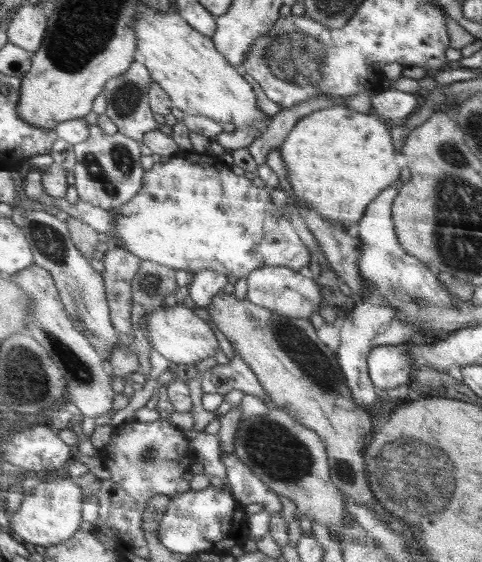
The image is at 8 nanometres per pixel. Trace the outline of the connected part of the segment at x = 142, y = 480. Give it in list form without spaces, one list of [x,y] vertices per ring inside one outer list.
[[[161,419],[153,422],[132,422],[128,423],[125,428],[115,430],[112,438],[107,445],[104,445],[102,463],[104,467],[109,469],[111,480],[118,483],[126,492],[127,495],[133,497],[140,505],[145,503],[155,496],[174,496],[178,493],[185,493],[189,489],[189,483],[183,479],[183,475],[189,471],[189,467],[197,462],[197,456],[189,451],[185,435],[177,428],[173,429],[168,420]]]

